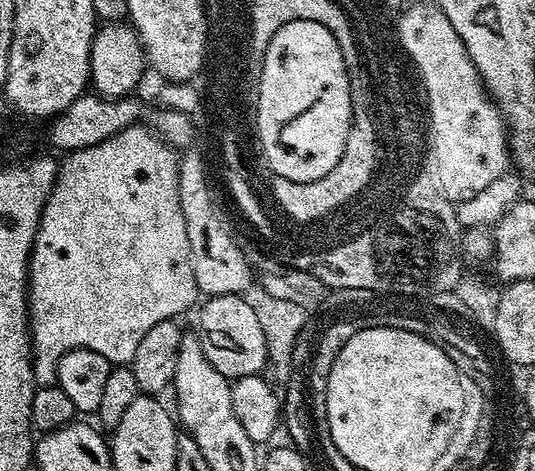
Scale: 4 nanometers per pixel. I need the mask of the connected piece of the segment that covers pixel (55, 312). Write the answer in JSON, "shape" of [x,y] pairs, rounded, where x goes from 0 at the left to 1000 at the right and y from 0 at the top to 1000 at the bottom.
{"shape":[[[269,261],[245,265],[176,312],[140,316],[118,335],[120,344],[116,340],[110,344],[105,386],[75,459],[75,480],[60,518],[60,546],[52,554],[52,671],[60,701],[60,786],[77,820],[103,811],[116,754],[140,741],[183,745],[183,754],[207,766],[211,777],[237,777],[250,762],[250,745],[258,745],[258,728],[265,728],[265,718],[273,713],[273,703],[280,703],[280,694],[335,675],[335,665],[348,662],[359,645],[364,650],[366,631],[376,628],[374,611],[366,607],[363,592],[363,567],[355,558],[355,507],[348,507],[348,465],[340,465],[333,397],[336,346],[323,310],[293,289],[279,268],[277,274]]]}

